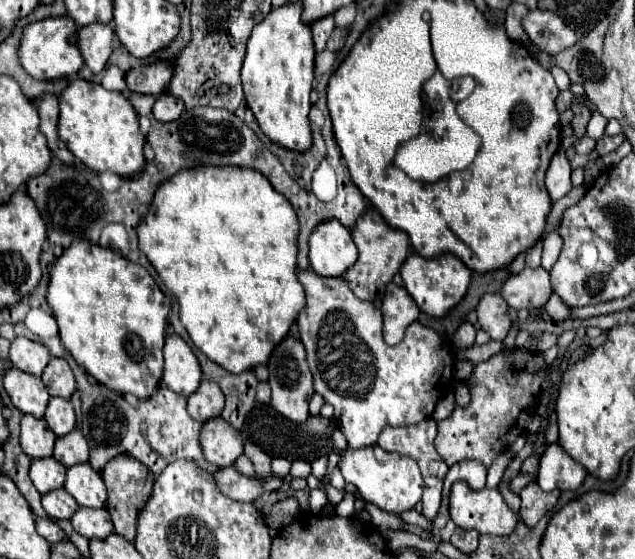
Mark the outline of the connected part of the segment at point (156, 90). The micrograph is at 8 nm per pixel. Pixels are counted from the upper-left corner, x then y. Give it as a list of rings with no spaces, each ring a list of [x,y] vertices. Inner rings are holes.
[[[156,61],[150,65],[130,69],[126,73],[126,85],[134,93],[160,95],[168,91],[172,77],[174,77],[174,65],[170,61]]]

